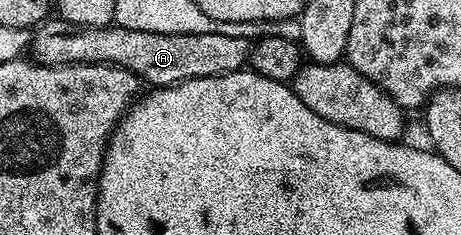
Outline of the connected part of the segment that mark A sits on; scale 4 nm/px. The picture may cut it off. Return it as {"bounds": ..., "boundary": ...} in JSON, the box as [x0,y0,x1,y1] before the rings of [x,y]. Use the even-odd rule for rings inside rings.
{"bounds":[31,20,249,88],"boundary":[[[46,20],[32,31],[31,53],[42,66],[76,66],[99,62],[121,66],[153,88],[178,86],[192,78],[230,74],[249,61],[248,38],[219,36],[219,32],[198,34],[156,34],[128,30],[116,24],[77,26],[64,20]]]}

